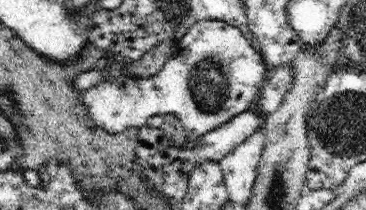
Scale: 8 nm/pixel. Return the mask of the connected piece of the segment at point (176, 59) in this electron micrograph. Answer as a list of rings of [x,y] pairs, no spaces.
[[[204,19],[190,25],[186,35],[175,42],[173,53],[163,68],[150,77],[122,75],[120,81],[102,79],[85,91],[81,100],[86,104],[88,115],[100,132],[120,134],[130,126],[138,129],[146,126],[147,120],[154,116],[172,117],[181,121],[188,147],[194,146],[206,133],[218,129],[230,118],[248,111],[250,103],[259,95],[259,90],[266,82],[264,73],[267,70],[261,52],[250,45],[240,28],[226,25],[218,19]]]

